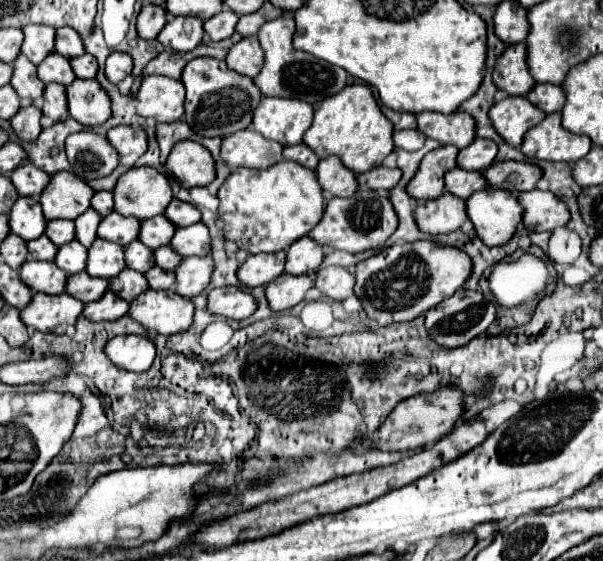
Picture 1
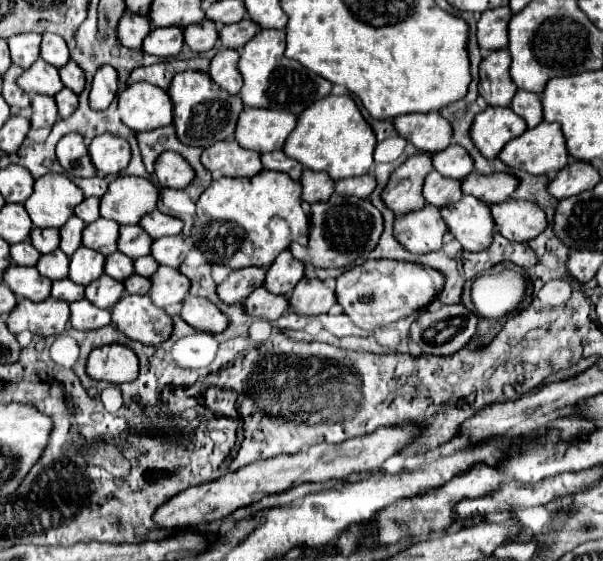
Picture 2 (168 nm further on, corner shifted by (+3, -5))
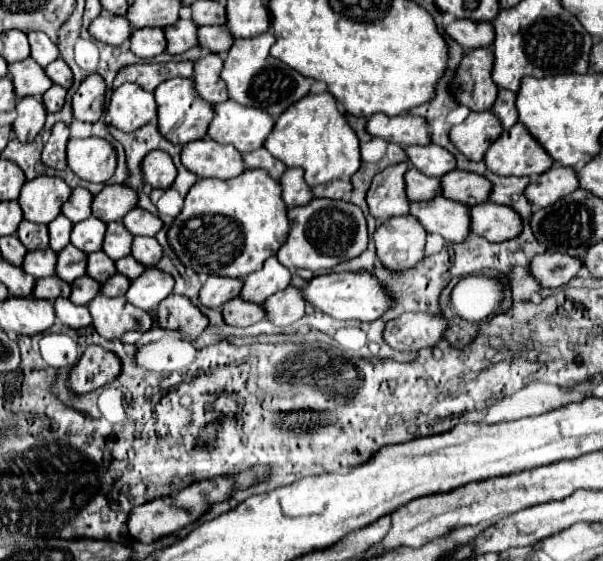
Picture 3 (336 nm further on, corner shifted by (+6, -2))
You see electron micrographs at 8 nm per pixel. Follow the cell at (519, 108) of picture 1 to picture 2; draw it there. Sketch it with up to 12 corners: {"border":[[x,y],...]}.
{"border":[[487,107],[469,135],[483,157],[495,159],[519,137],[525,121],[509,107]]}

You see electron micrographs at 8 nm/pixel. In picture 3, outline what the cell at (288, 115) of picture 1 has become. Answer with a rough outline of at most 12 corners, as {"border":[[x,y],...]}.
{"border":[[234,100],[216,104],[208,136],[242,154],[262,148],[274,118]]}

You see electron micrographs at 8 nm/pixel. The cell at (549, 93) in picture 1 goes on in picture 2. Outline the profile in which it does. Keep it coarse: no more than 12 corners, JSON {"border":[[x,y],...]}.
{"border":[[517,91],[511,109],[535,127],[543,121],[537,93]]}

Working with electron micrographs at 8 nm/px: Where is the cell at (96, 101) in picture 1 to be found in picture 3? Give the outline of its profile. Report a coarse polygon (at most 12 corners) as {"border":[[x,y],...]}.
{"border":[[52,86],[42,102],[48,112],[60,112],[66,88]]}

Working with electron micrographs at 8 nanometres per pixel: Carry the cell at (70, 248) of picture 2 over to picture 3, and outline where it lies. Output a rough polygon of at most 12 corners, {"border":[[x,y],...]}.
{"border":[[60,214],[48,224],[50,248],[70,244],[72,222]]}

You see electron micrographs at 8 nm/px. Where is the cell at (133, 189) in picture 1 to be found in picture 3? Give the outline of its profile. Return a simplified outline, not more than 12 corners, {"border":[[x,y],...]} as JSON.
{"border":[[106,184],[92,202],[92,216],[122,220],[138,204],[138,192]]}

